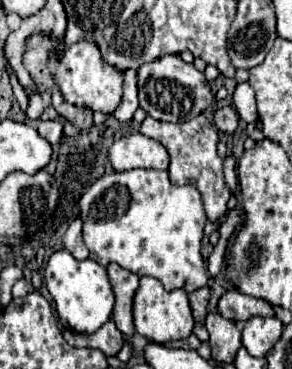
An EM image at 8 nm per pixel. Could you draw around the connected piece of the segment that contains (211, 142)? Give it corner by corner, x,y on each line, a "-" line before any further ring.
199,114
197,118
183,122
183,124
159,122
159,120
153,120
151,116
147,116
139,132
161,142
167,148
167,152
171,156
171,166
169,166
171,182
179,184
179,186
181,184
197,186
197,190
203,196
207,218
211,222
215,222
221,214
225,214
227,200
231,198
231,194
227,192
227,186
223,180
223,160
217,154
217,128
215,128
215,124
211,124
203,114

